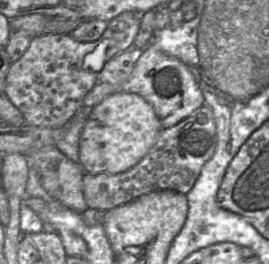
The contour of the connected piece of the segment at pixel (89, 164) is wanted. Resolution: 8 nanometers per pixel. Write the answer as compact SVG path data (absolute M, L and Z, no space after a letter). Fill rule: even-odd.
M118 92L93 106L79 142L79 163L84 173L125 172L151 150L163 128L153 106L137 93Z

